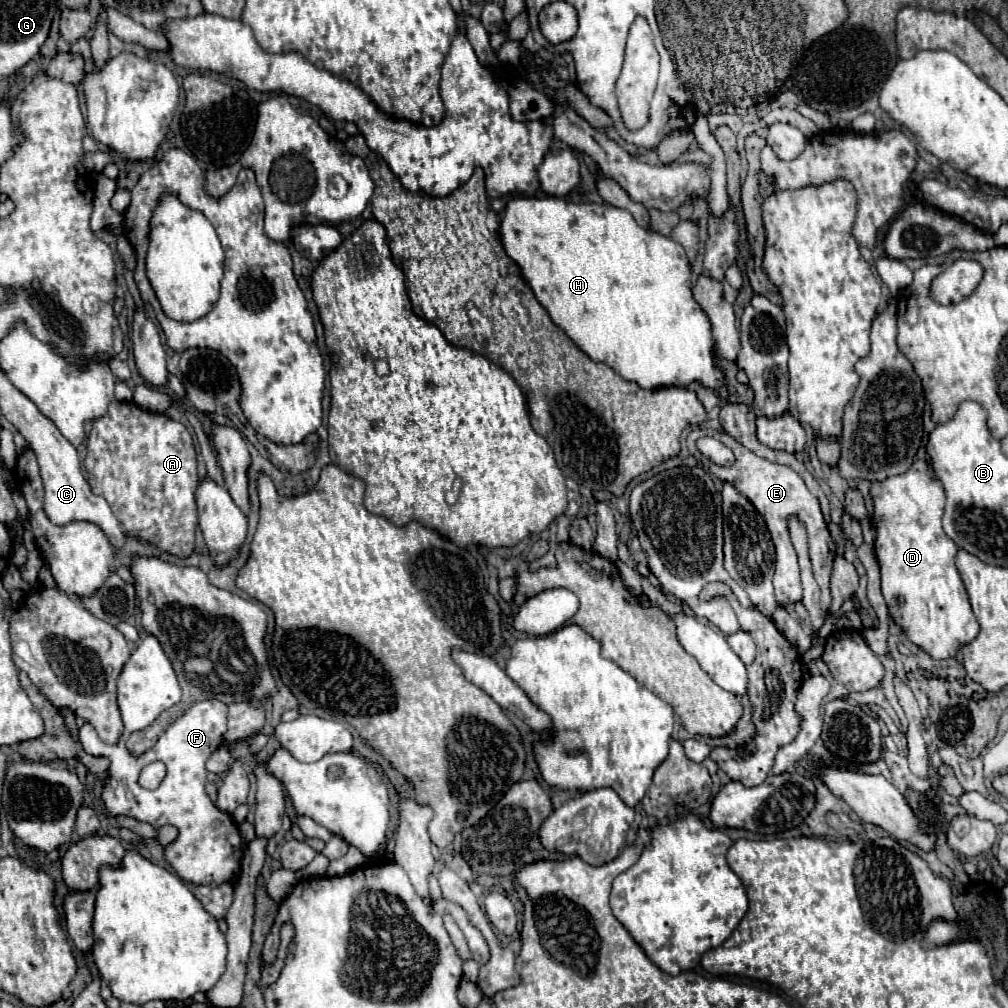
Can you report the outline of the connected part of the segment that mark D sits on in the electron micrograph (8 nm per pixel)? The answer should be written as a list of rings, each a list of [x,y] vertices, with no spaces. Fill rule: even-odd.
[[[916,459],[906,473],[888,477],[884,481],[874,481],[870,487],[870,497],[874,503],[872,521],[876,529],[874,551],[882,573],[882,595],[888,603],[892,619],[904,629],[908,639],[914,645],[922,647],[930,657],[954,657],[962,645],[970,643],[978,635],[978,621],[970,609],[968,593],[956,569],[958,547],[942,529],[942,511],[946,495],[940,479],[936,477],[928,461]]]

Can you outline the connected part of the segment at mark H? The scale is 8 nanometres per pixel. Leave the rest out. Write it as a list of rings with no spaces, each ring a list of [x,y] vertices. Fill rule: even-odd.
[[[530,197],[530,199],[512,199],[506,205],[504,219],[500,225],[500,239],[504,243],[506,253],[520,265],[524,279],[532,287],[538,303],[550,313],[552,321],[566,331],[566,335],[594,361],[610,365],[616,373],[620,373],[624,379],[638,383],[642,389],[660,389],[660,387],[688,387],[690,383],[698,381],[704,387],[712,391],[720,391],[726,381],[722,369],[716,365],[716,351],[714,351],[714,337],[712,337],[712,323],[706,315],[706,311],[696,303],[692,295],[692,269],[690,261],[684,253],[684,247],[676,243],[670,237],[664,237],[662,233],[650,231],[642,225],[638,225],[632,215],[624,209],[612,207],[612,205],[596,205],[596,203],[568,203],[560,197]]]

